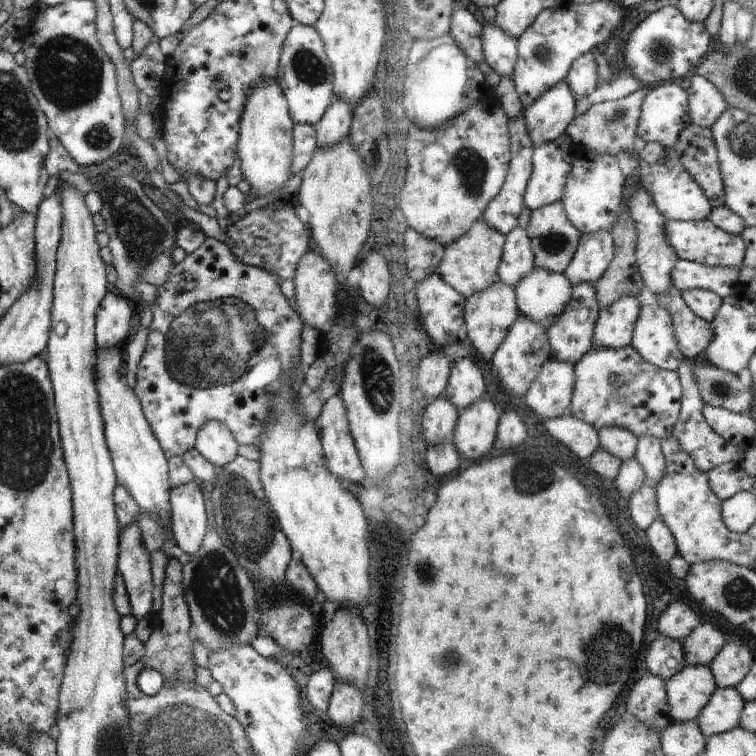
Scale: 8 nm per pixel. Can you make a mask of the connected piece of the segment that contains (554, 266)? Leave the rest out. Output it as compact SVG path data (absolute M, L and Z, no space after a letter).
M561 201L537 208L530 213L526 228L527 237L531 240L536 269L563 273L570 266L572 257L579 245L581 232L568 220Z

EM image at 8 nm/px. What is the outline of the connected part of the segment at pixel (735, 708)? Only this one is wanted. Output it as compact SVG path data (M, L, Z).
M717 688L695 722L706 738L734 730L739 726L744 705L743 698L735 688Z

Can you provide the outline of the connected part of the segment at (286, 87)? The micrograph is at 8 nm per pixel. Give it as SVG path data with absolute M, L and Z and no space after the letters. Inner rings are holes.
M296 24L290 29L281 48L275 78L287 100L293 122L315 126L333 101L334 91L331 62L313 26Z

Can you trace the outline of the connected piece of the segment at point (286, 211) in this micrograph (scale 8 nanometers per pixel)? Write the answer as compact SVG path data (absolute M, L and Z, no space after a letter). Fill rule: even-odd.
M284 199L256 209L228 225L225 230L227 247L244 264L264 269L267 273L286 280L295 275L299 258L308 250L309 230L295 210Z

